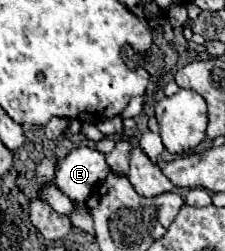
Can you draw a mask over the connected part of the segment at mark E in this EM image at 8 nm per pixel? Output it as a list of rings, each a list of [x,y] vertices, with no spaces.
[[[80,146],[58,162],[54,184],[74,202],[86,202],[88,196],[104,182],[108,164],[96,148]]]

